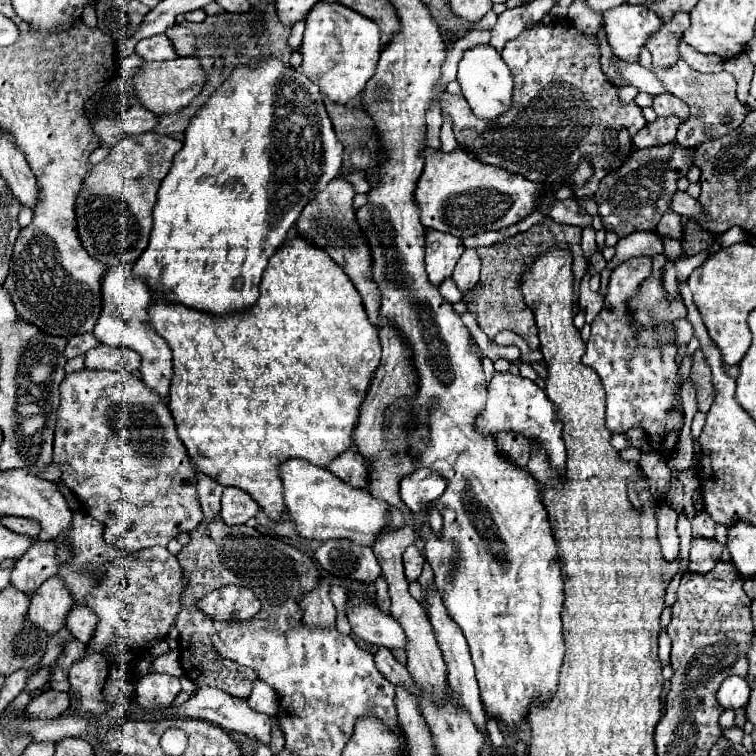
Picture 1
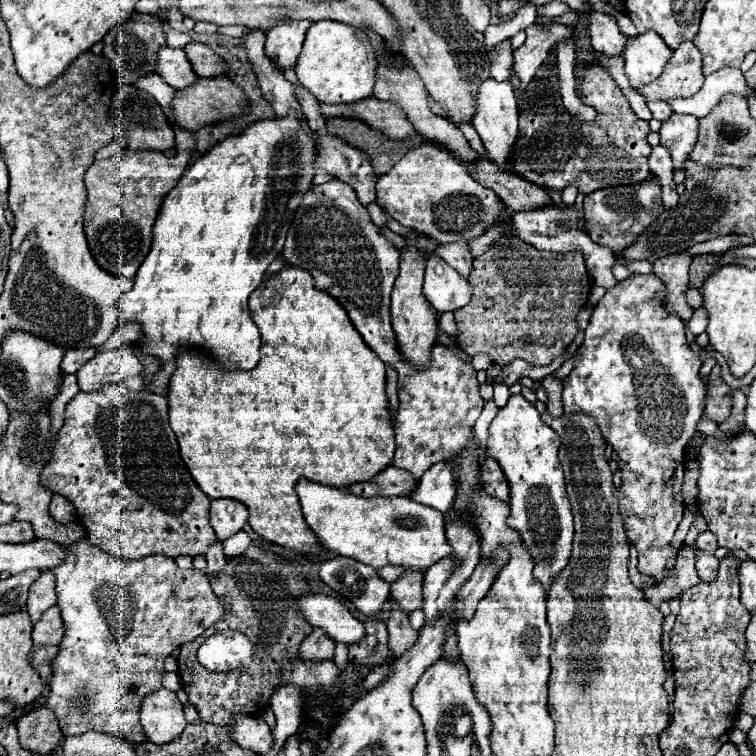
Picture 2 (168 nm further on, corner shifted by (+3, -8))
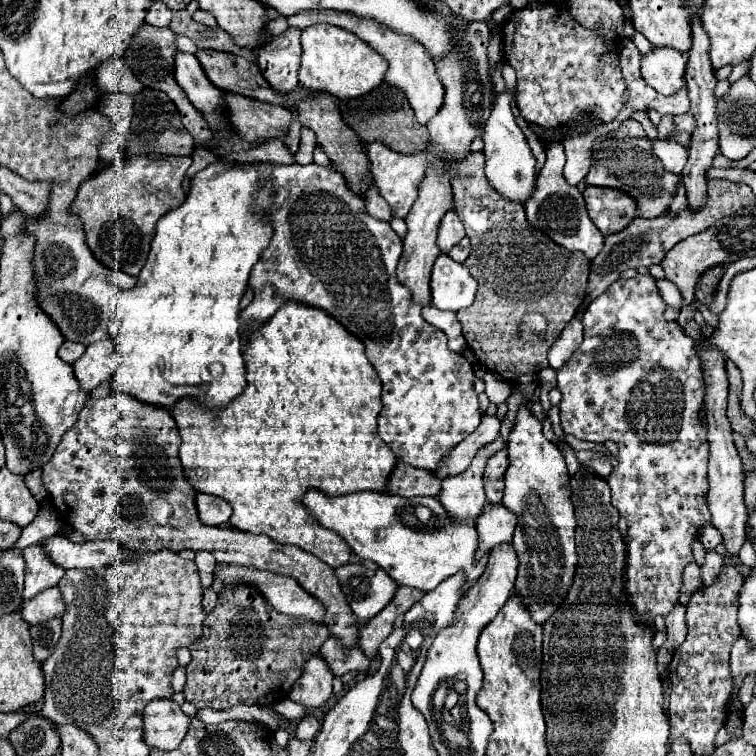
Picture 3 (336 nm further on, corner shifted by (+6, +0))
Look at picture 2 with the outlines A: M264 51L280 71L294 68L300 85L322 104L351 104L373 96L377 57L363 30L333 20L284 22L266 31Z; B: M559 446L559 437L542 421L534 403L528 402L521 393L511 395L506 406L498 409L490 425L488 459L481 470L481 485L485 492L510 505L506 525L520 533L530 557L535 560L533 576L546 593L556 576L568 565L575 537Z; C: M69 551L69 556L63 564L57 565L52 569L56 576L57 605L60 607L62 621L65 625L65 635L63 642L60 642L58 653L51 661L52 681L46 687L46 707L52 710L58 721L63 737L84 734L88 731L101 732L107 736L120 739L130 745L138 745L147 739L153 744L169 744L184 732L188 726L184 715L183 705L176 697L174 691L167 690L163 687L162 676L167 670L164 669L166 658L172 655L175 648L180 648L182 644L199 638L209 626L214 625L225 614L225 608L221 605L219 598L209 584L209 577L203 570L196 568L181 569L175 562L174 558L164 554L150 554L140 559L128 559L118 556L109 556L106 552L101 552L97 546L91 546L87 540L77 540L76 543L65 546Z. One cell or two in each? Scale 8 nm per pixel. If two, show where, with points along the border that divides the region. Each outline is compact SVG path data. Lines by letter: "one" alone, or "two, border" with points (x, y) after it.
A: two, border (311, 23), (305, 32), (295, 68)
B: two, border (488, 457), (493, 458), (499, 464), (505, 476), (509, 486), (508, 502)
C: two, border (163, 687), (150, 692), (143, 699), (139, 707), (140, 727), (146, 739)

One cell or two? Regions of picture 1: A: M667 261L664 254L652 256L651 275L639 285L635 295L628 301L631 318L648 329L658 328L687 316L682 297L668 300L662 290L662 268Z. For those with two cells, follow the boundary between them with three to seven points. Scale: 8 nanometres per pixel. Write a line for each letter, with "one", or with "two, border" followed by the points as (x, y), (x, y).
A: one

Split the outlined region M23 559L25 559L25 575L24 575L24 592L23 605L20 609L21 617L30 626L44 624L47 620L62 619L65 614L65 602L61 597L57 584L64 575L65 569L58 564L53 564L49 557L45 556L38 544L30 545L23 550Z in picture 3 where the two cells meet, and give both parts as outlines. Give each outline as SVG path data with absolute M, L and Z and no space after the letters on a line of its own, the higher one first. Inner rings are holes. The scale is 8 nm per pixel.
M38 544L30 545L23 550L25 559L24 592L23 599L31 600L40 595L47 588L57 587L59 580L64 575L65 569L58 564L53 564L45 556Z
M58 587L47 588L36 598L24 600L20 614L30 626L44 624L51 619L62 619L65 614L65 602L61 591Z

